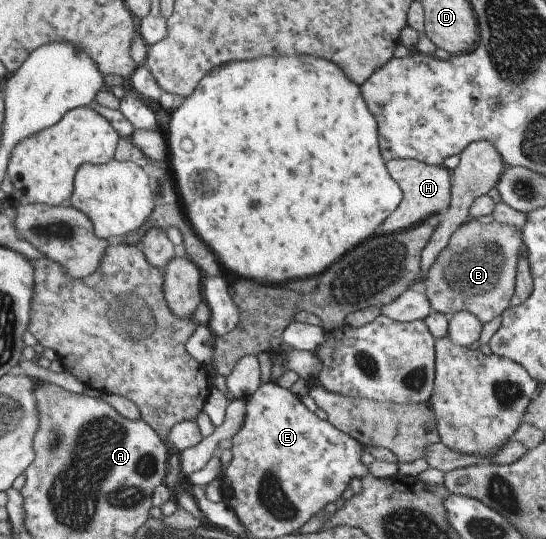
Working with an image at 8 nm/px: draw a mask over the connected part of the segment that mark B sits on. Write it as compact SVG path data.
M469 218L454 232L448 247L429 269L421 288L431 301L434 311L451 318L460 310L468 310L468 313L475 314L481 322L488 323L490 319L498 317L511 306L511 297L515 295L515 273L518 271L519 255L522 251L524 251L523 233L514 226L494 221L483 224Z

